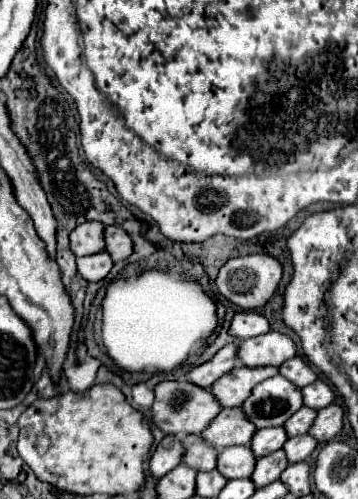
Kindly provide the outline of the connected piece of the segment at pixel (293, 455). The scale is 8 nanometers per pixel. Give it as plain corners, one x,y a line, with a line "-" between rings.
298,435
294,439
288,439
282,449
286,453
288,463
300,463
316,449
316,443
314,439
310,439
310,435

